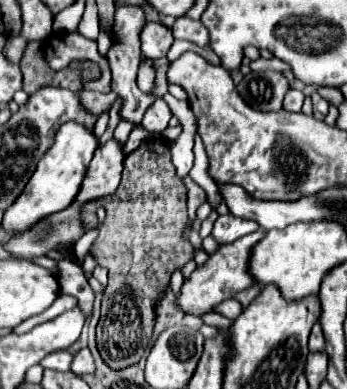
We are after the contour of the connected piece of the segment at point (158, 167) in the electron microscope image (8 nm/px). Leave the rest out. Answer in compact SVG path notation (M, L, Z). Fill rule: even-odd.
M150 136L138 150L134 150L126 158L122 182L112 196L88 202L84 206L86 228L94 228L98 224L96 210L100 206L106 208L106 220L100 226L100 236L96 244L92 246L92 252L98 258L100 266L108 268L108 286L104 288L104 294L102 294L100 320L96 326L96 346L98 346L102 360L110 368L122 370L132 364L138 364L138 360L144 356L152 340L152 330L154 330L154 320L156 320L154 310L160 298L164 296L164 290L170 284L172 272L182 268L188 260L194 258L194 246L182 238L182 232L188 224L186 186L176 176L176 168L172 164L170 152L166 148L166 142L160 136Z

